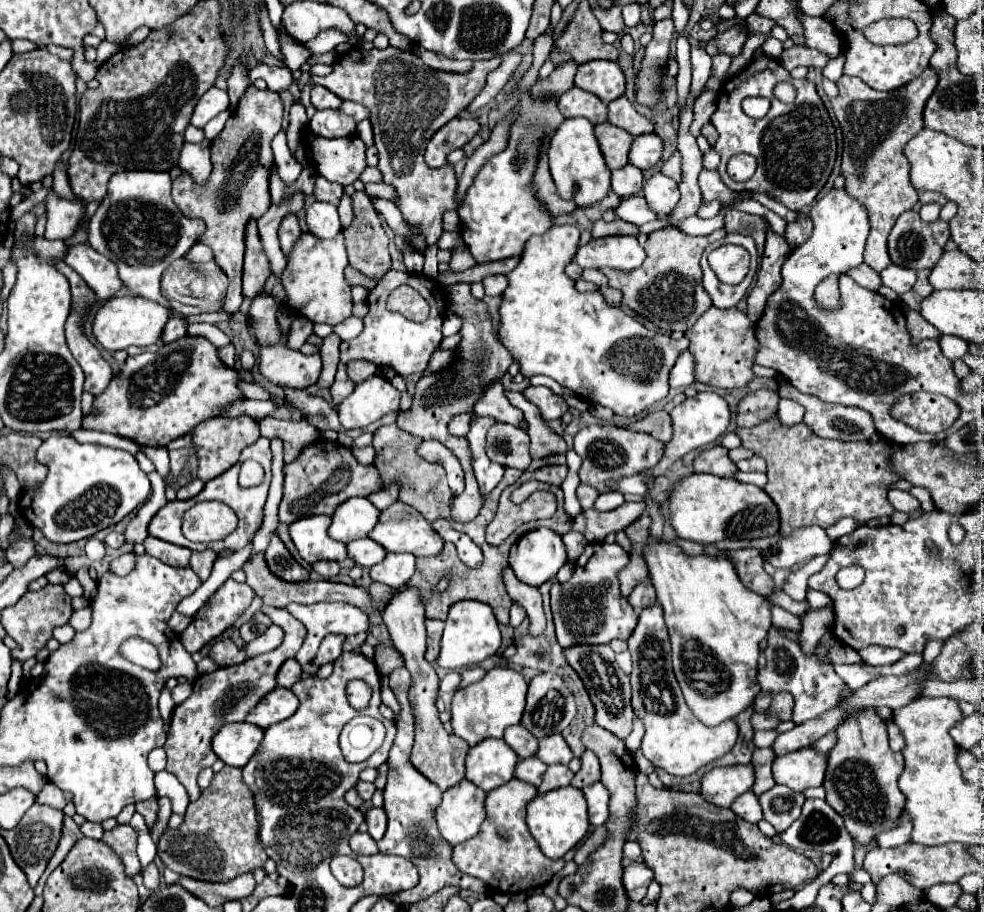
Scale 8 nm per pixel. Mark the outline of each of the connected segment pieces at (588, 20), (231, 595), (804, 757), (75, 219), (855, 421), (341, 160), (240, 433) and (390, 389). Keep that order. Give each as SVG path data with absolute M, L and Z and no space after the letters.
M581 1L565 31L555 39L555 45L559 51L569 53L577 65L593 59L617 61L619 57L617 47L603 43L601 33L603 33L601 25L591 13L589 3Z
M227 579L209 599L209 605L203 607L191 625L179 635L179 641L189 653L201 651L209 641L219 637L241 617L241 613L251 605L253 597L255 593L251 587Z
M803 747L777 757L773 763L773 777L779 785L787 785L793 791L805 791L823 783L825 769L827 755L813 747Z
M53 189L45 199L47 205L47 229L44 237L50 240L69 239L75 235L75 229L81 225L85 215L85 203L79 199L61 199Z
M783 382L778 386L780 398L793 399L805 407L805 423L825 439L839 439L839 441L861 441L861 439L871 439L877 431L873 425L873 417L865 409L857 407L845 407L845 405L833 405L833 403L823 403L821 399L815 399L811 395L803 395L790 383Z
M307 133L307 143L311 147L315 171L329 181L349 185L359 179L365 163L365 143L357 137L339 139L319 139L319 135Z
M247 415L235 418L218 417L201 422L193 430L193 443L197 447L199 457L199 471L197 477L201 481L211 481L213 477L225 473L239 461L239 455L245 447L255 443L261 437L259 422Z
M371 375L357 383L353 393L339 405L339 421L345 429L365 429L383 415L401 413L401 393L383 375Z

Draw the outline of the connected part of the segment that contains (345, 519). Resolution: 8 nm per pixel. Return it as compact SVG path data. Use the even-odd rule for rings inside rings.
M365 497L349 499L341 503L339 511L333 515L333 523L329 527L329 535L335 541L349 543L355 539L363 539L377 525L381 511Z

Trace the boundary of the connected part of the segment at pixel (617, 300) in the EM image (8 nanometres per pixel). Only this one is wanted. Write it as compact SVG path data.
M599 287L599 291L609 305L621 305L621 293L611 287Z

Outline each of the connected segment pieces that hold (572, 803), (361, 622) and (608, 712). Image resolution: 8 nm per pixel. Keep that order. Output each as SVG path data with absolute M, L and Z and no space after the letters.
M563 787L557 791L549 791L543 795L537 795L527 805L527 825L541 847L543 855L549 859L561 859L569 849L573 849L589 831L589 817L587 817L587 801L583 797L581 789L575 787Z
M289 603L287 611L299 619L305 629L307 637L297 653L297 661L301 665L311 663L311 659L317 655L319 643L327 633L343 633L343 635L355 635L369 629L369 617L363 615L357 607L351 607L347 603L315 603L315 605L301 605L301 603Z
M573 645L563 649L563 655L567 663L577 671L591 697L591 703L595 707L595 723L611 731L615 737L625 739L631 733L631 721L635 713L631 707L629 675L619 669L613 649L609 645Z

